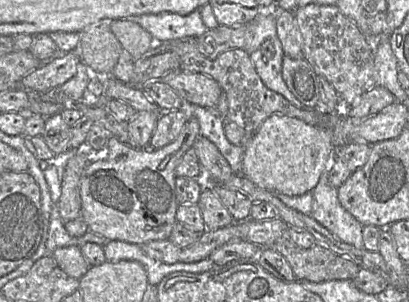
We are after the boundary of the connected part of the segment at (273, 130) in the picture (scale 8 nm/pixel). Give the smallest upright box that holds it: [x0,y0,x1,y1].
[242,114,334,196]

